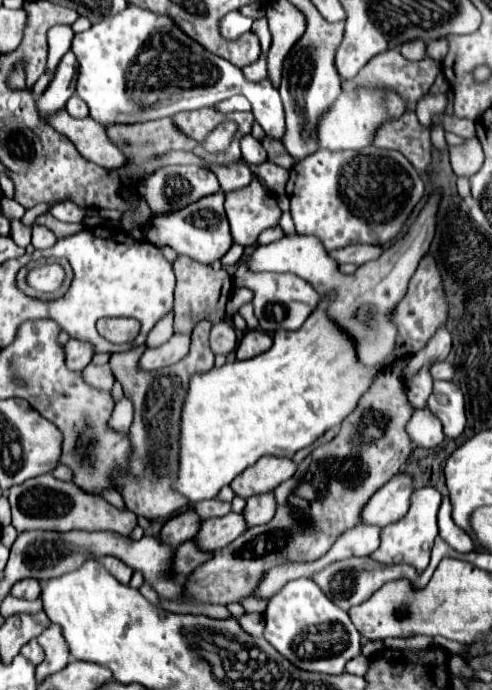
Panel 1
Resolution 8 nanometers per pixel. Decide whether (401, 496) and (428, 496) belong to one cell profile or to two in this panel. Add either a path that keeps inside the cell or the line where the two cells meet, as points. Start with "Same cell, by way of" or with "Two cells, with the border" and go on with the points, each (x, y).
Two cells, with the border (382, 528), (401, 520), (407, 514), (416, 488)

